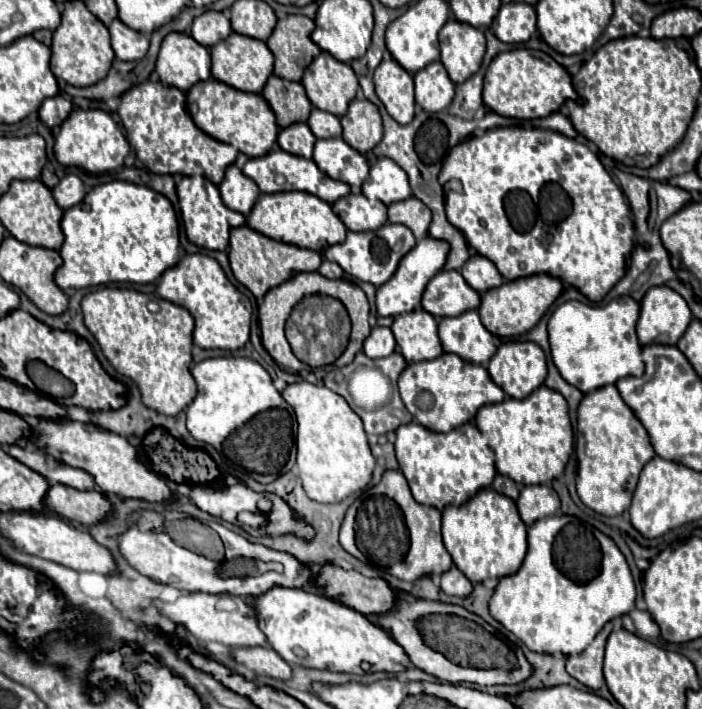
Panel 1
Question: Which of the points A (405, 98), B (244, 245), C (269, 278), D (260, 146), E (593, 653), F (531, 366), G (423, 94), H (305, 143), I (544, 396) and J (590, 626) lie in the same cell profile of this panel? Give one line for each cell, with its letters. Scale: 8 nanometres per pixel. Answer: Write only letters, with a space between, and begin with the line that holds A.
A
B C
D
E
F
G
H
I
J

